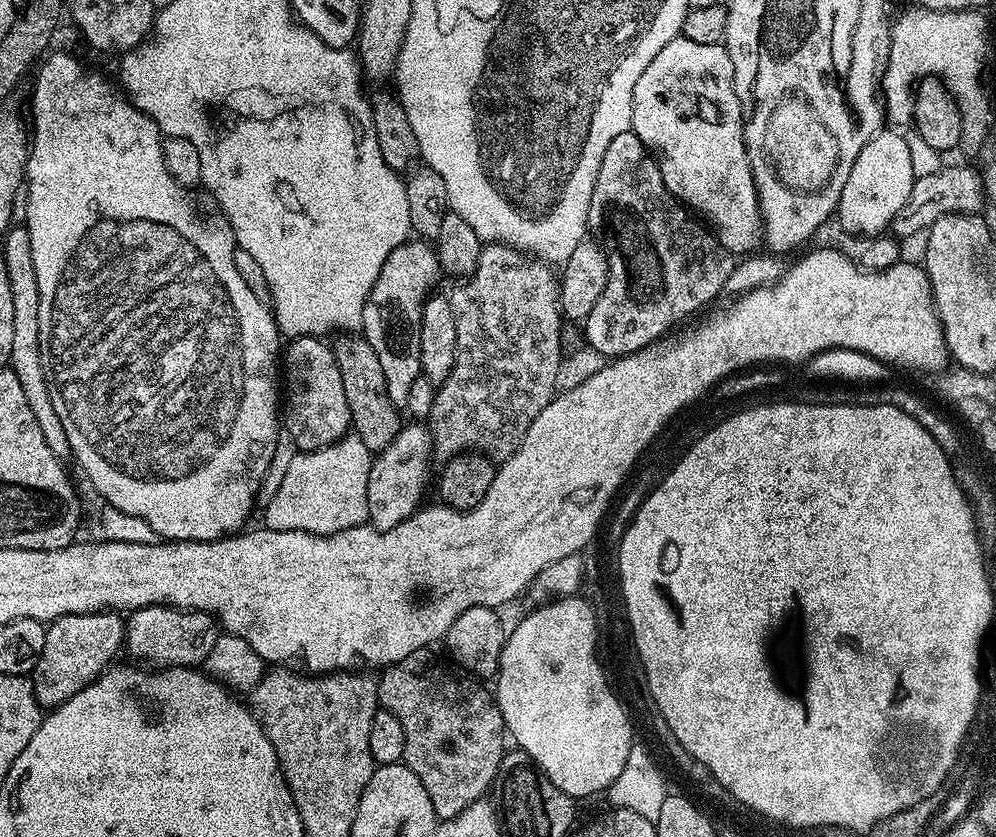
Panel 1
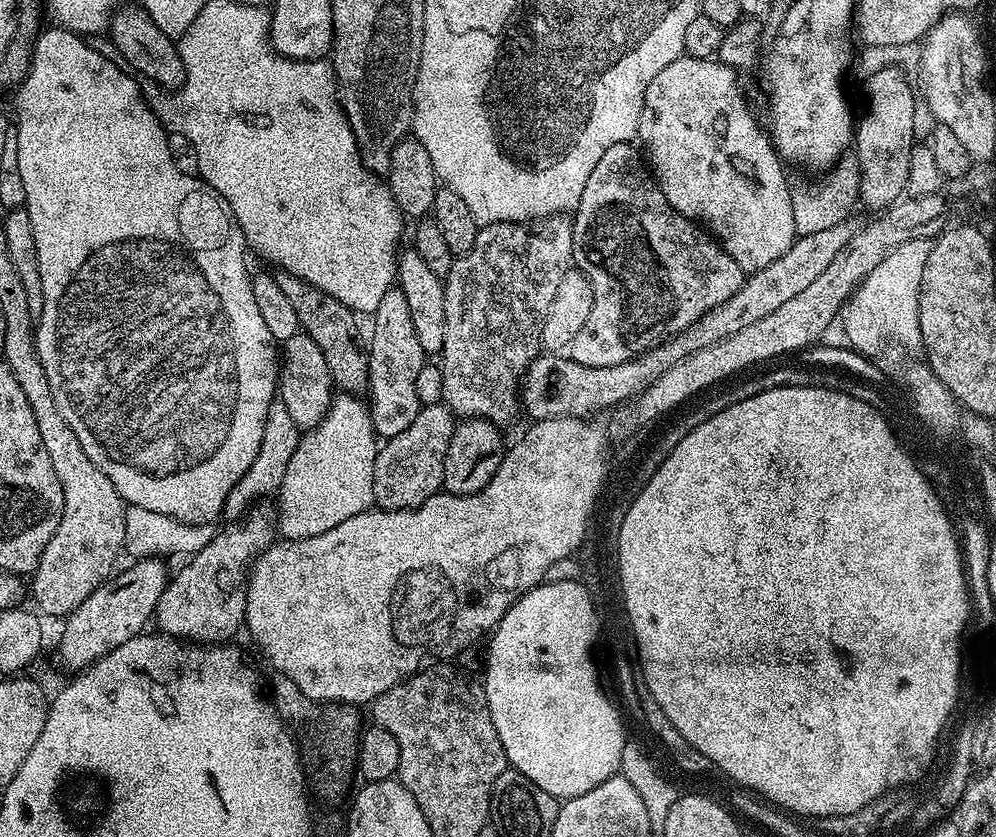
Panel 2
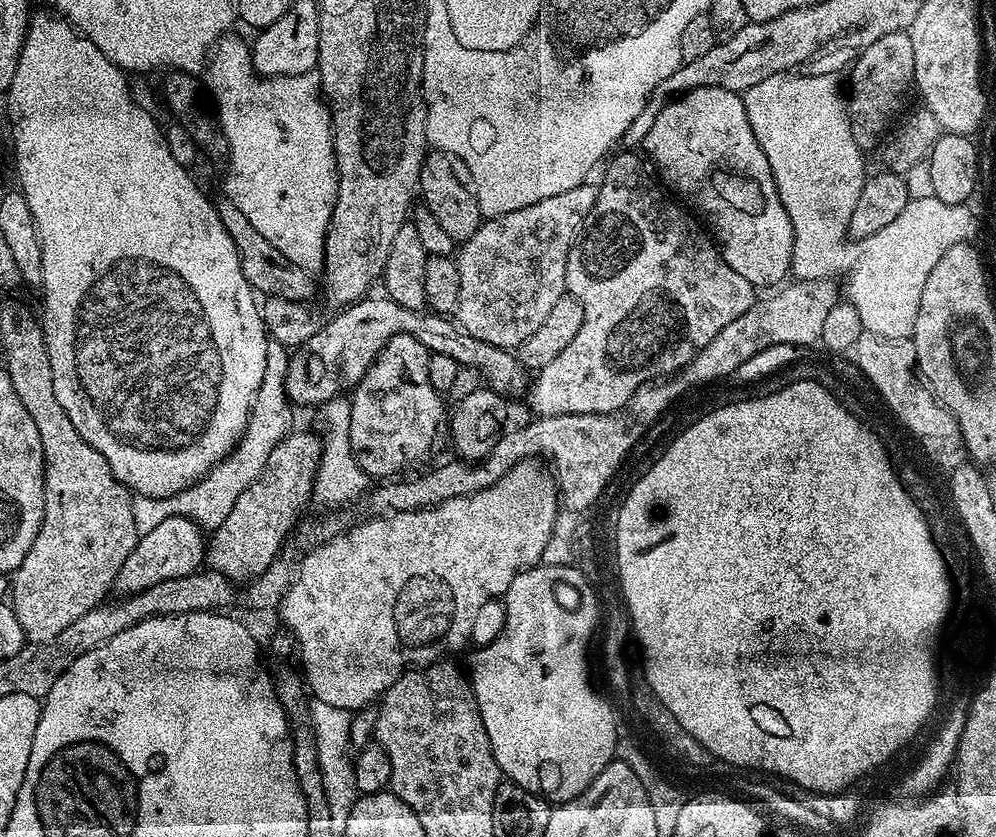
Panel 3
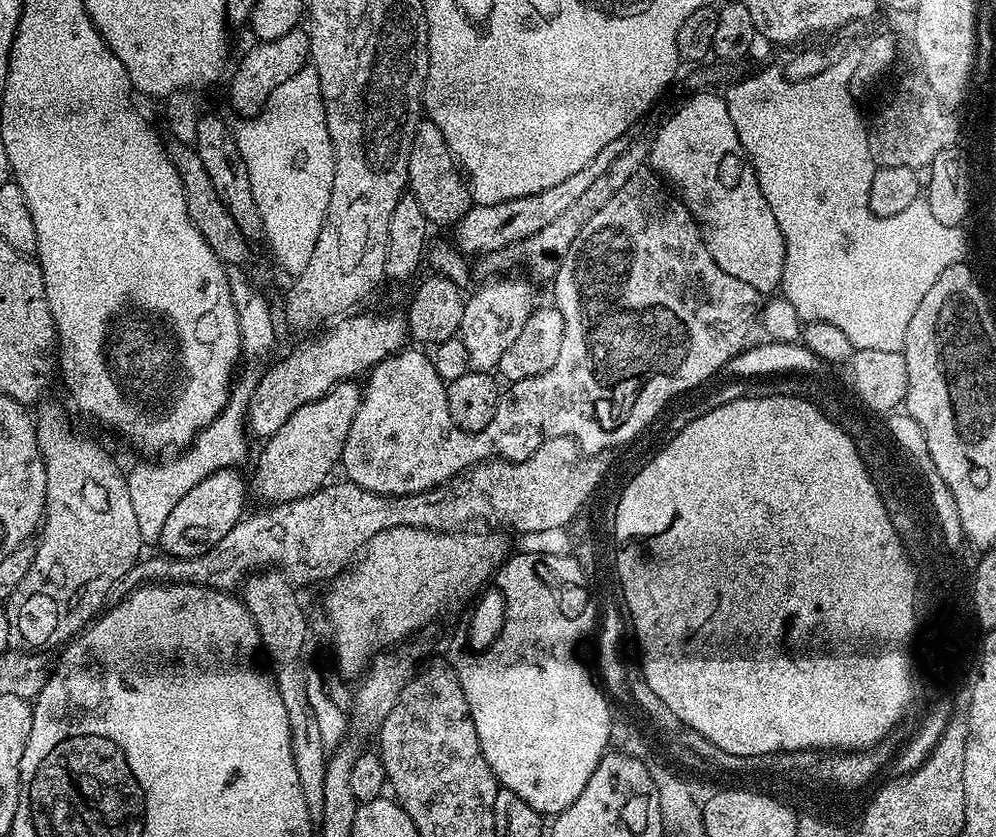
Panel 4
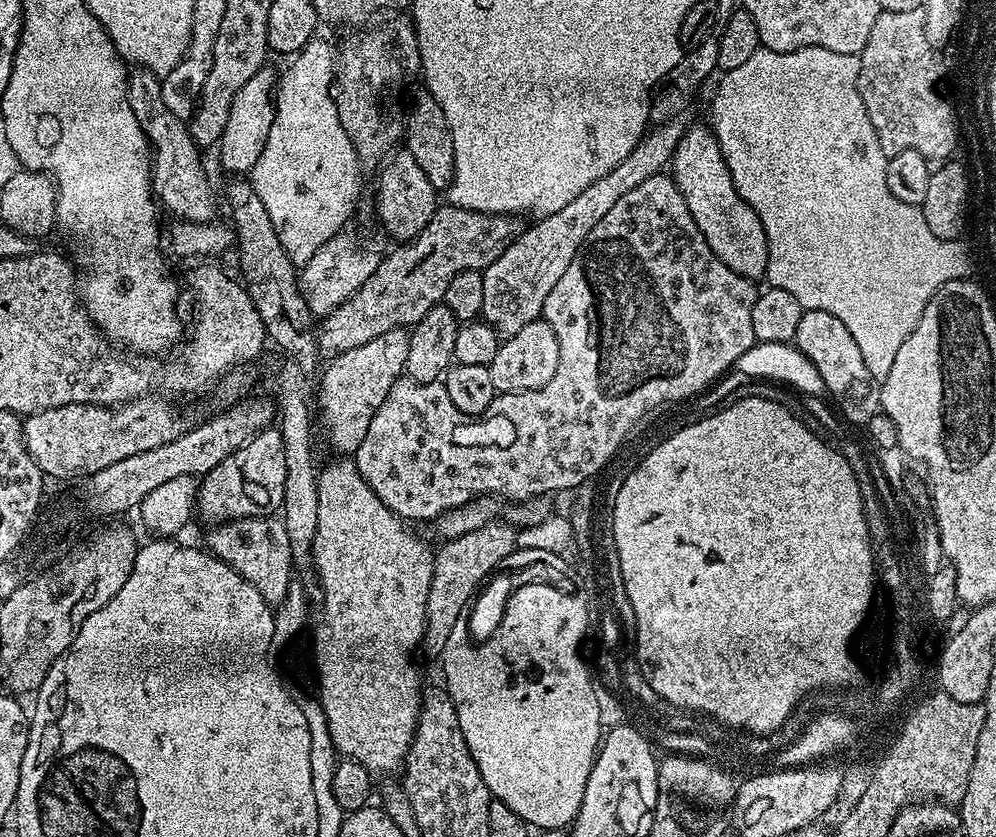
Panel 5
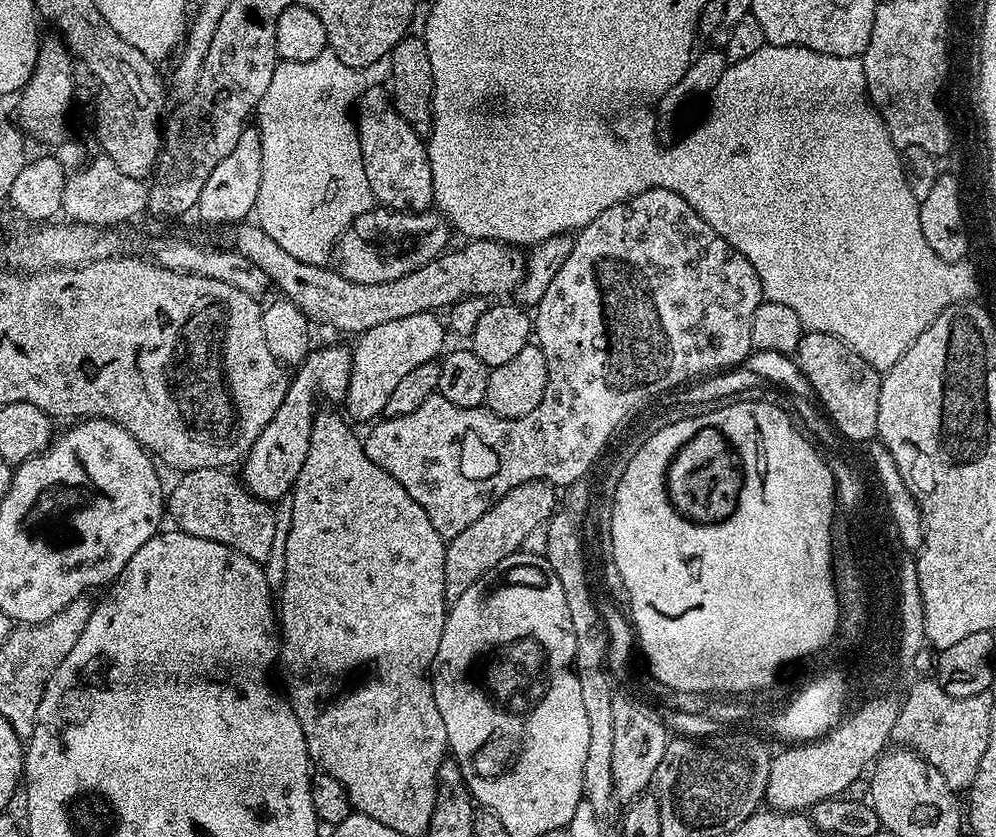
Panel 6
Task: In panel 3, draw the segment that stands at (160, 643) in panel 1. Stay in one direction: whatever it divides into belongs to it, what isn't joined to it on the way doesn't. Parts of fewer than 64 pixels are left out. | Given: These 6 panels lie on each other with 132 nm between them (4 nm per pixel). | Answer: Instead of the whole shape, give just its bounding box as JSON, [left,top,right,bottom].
[206,431,321,582]

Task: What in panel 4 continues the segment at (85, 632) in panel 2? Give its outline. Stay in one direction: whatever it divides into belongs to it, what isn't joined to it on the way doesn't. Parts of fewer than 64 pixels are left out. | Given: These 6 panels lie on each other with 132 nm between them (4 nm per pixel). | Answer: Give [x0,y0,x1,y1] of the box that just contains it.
[158,466,250,558]

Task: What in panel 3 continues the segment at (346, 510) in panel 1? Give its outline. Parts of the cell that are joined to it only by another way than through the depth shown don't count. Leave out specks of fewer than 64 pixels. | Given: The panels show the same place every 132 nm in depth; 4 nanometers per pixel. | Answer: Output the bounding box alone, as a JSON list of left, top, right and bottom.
[312,395,370,510]

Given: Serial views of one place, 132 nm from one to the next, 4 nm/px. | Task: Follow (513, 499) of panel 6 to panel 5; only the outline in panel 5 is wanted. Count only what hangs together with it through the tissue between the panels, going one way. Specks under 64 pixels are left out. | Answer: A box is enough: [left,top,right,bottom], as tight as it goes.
[422,522,517,654]

